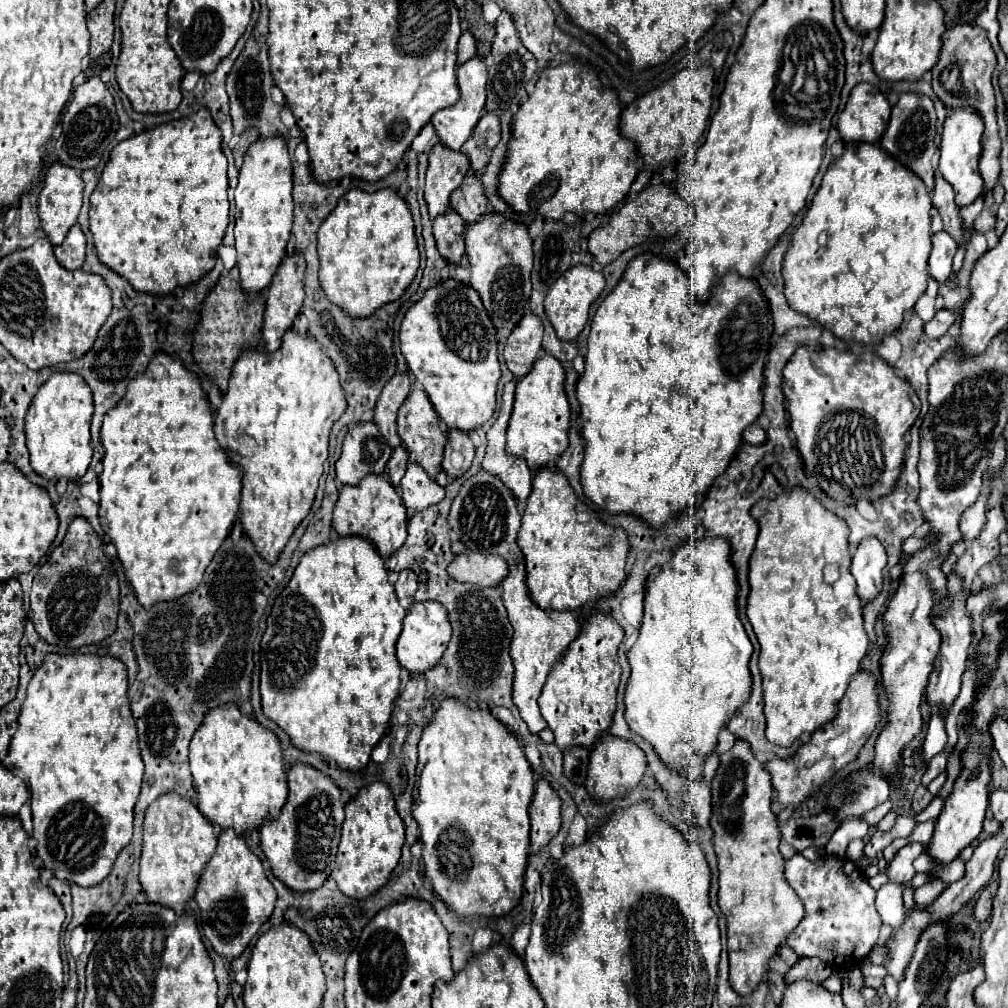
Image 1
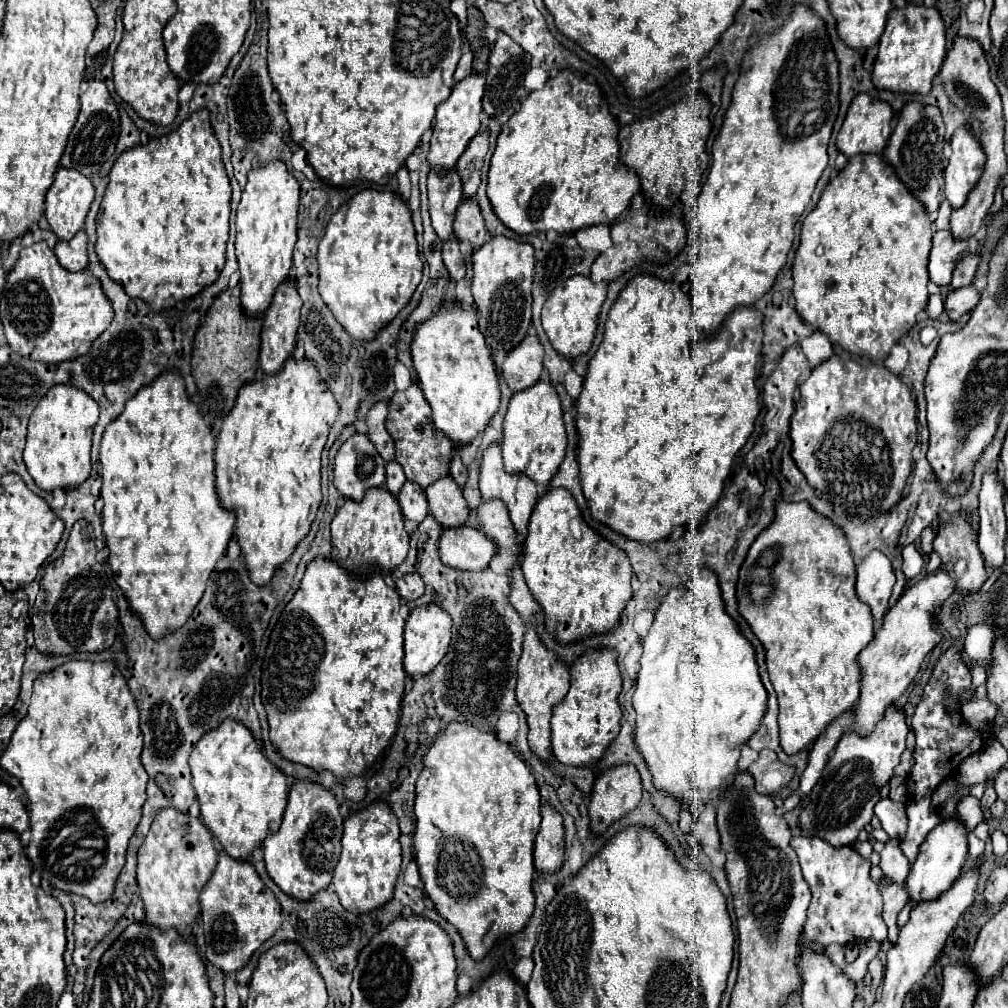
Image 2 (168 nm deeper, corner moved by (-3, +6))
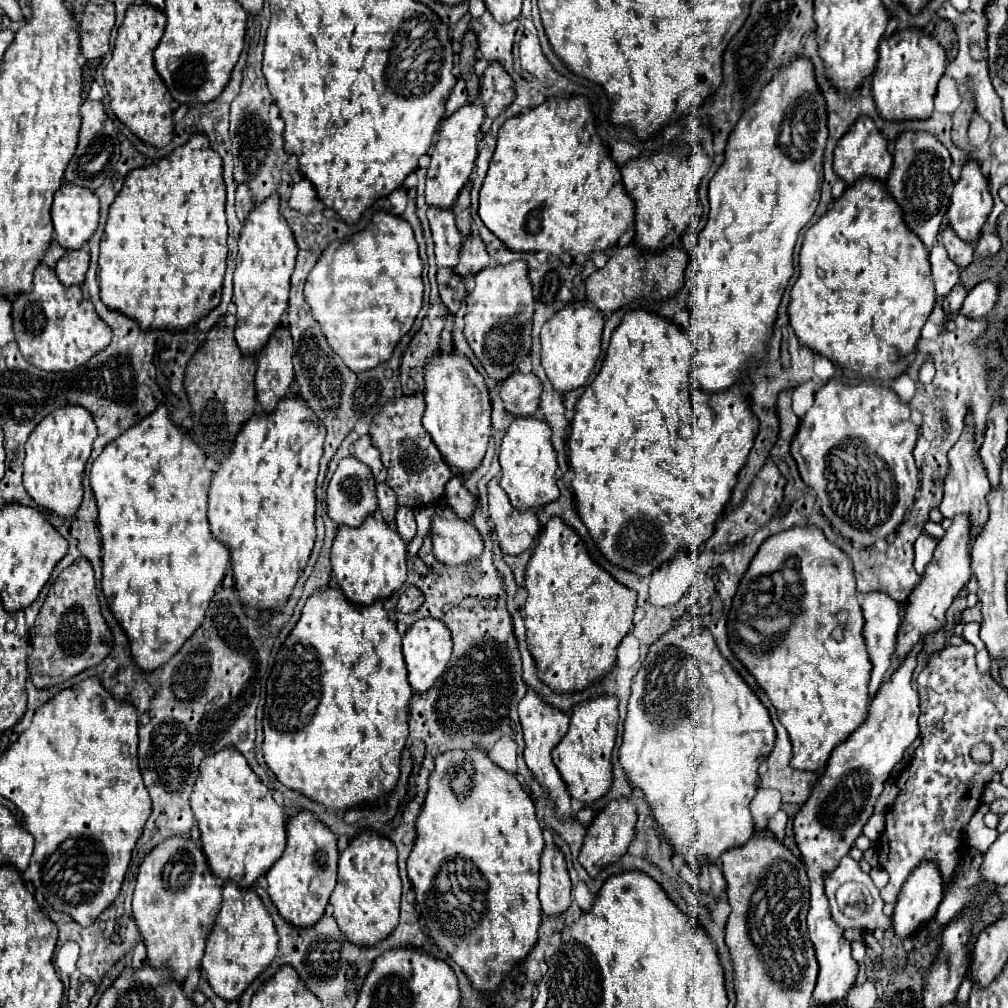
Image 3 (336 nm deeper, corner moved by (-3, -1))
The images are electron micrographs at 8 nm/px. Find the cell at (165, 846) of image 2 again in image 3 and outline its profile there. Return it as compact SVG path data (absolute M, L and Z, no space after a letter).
M171 837L171 839L163 841L161 845L157 845L143 859L143 863L139 867L135 895L133 895L133 919L143 937L143 943L147 947L149 965L155 969L169 967L173 977L177 979L177 983L183 983L187 979L189 971L201 969L205 941L207 941L207 935L211 933L211 927L215 927L219 903L221 903L219 881L209 871L201 847L197 849L197 843L191 837Z

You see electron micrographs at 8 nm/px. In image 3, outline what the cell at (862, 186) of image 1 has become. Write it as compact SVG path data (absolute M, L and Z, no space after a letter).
M863 177L855 185L851 185L843 193L841 199L837 199L833 203L833 207L805 233L805 241L803 241L803 247L799 253L799 269L801 269L801 275L791 289L791 303L789 303L789 323L795 331L795 335L799 337L799 343L803 343L807 349L815 351L817 355L827 357L833 365L851 369L863 377L871 377L885 385L891 385L899 375L907 373L907 369L913 361L913 353L915 353L915 345L919 341L921 329L933 309L933 303L935 303L935 287L933 287L933 277L931 277L931 267L929 267L929 251L927 251L927 247L923 247L923 243L919 243L917 235L911 235L911 229L903 223L903 213L899 211L899 205L895 203L895 199L891 199L891 195L887 193L887 187L883 181Z

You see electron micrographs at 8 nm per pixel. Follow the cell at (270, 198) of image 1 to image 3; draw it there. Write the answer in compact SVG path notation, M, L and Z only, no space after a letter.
M273 195L253 207L239 237L233 299L237 305L235 339L243 355L257 355L281 323L281 315L289 305L289 279L295 269L295 257L297 243L285 217L279 213L279 197Z

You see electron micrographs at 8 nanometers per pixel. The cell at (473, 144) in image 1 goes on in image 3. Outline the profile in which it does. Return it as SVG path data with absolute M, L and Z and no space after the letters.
M467 185L467 187L459 193L459 199L457 199L455 207L453 207L453 215L455 215L455 221L457 221L457 229L459 229L459 233L463 235L463 239L473 233L471 213L469 213L469 189L471 189L471 185Z

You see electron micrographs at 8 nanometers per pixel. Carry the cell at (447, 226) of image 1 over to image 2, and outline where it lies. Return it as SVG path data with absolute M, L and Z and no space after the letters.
M451 236L451 240L443 242L443 262L455 282L465 276L465 262L459 252L459 242L455 240L455 236Z

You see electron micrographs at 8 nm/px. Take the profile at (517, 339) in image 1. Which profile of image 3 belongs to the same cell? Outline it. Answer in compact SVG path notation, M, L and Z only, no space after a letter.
M515 373L501 385L501 399L513 417L531 417L539 409L539 395L541 395L541 383L539 379L529 373Z

